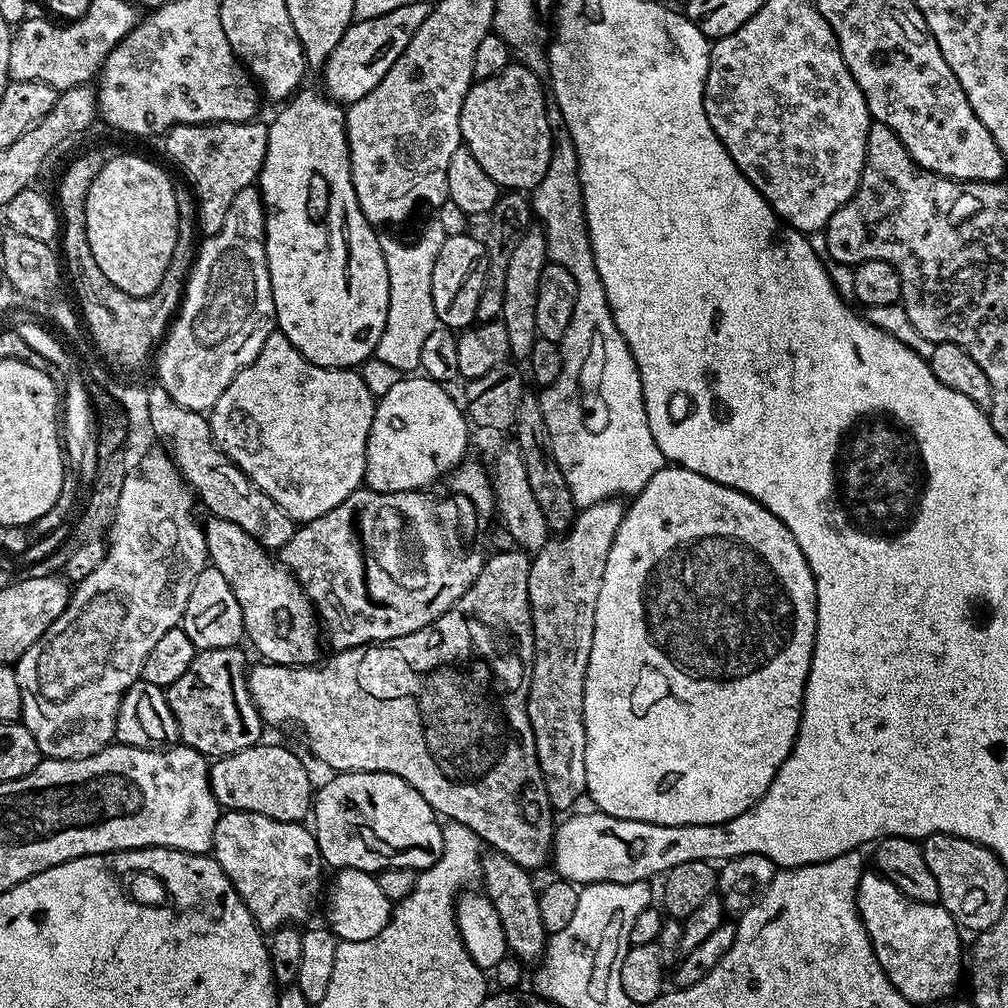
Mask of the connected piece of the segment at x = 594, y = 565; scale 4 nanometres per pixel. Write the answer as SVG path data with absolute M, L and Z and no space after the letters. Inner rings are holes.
M619 499L603 500L589 508L577 511L576 519L572 521L567 532L549 539L540 552L531 557L530 566L530 610L532 611L532 629L534 630L534 662L532 663L532 681L530 682L530 694L528 695L528 713L530 714L530 726L534 730L534 742L540 769L546 782L548 797L553 809L560 808L575 809L576 803L586 792L586 730L584 729L584 683L586 682L586 666L592 663L590 658L590 646L594 642L594 610L598 610L598 594L602 594L602 574L606 574L606 558L610 554L610 546L614 542L614 534L618 534L618 526L622 526L625 505Z

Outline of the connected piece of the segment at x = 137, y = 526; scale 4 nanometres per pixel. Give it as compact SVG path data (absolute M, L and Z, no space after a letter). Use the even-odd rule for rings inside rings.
M164 450L149 452L140 468L129 471L125 481L122 482L121 497L118 498L116 514L106 533L104 557L98 564L98 570L93 570L91 574L86 574L86 578L79 580L71 589L66 610L62 610L62 614L58 614L58 618L52 623L50 630L46 630L46 634L42 634L42 638L38 638L38 642L34 642L34 646L30 646L30 650L26 650L26 654L22 654L22 658L16 661L14 665L16 681L22 694L22 722L26 726L26 730L30 730L30 734L34 734L34 742L38 742L41 757L53 760L77 760L93 756L115 741L116 715L120 700L127 688L134 686L141 679L146 654L150 654L150 650L162 639L162 634L166 634L166 630L177 627L183 621L186 602L190 602L190 590L194 590L194 582L198 578L198 574L202 574L202 570L209 567L210 564L206 550L204 525L199 519L196 521L196 516L192 513L192 500L194 504L193 489L185 484L184 477L176 469L176 463L172 460L171 455Z

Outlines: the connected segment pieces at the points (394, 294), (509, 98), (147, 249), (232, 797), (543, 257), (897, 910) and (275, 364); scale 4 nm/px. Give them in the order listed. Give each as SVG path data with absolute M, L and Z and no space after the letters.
M386 234L380 236L382 254L386 258L386 270L390 278L390 306L386 314L386 330L378 338L375 359L401 370L419 369L422 358L422 342L430 330L438 327L434 314L434 298L430 298L430 278L434 274L434 262L438 250L442 250L444 236L420 236L416 244L403 244Z
M519 62L509 64L502 74L494 74L494 78L477 80L469 88L462 102L460 115L460 139L463 147L474 154L474 158L482 165L482 170L494 178L494 182L504 190L531 190L542 182L542 174L546 174L546 166L550 166L552 153L552 131L546 118L546 88L540 85L541 77L531 67Z
M144 156L105 159L98 178L90 182L90 194L86 194L90 254L118 290L131 296L149 296L158 290L178 242L176 189L171 178Z
M261 742L241 752L213 759L208 777L212 783L214 798L224 810L253 812L254 814L262 814L266 818L294 824L303 821L304 816L311 813L314 804L314 784L312 788L310 776L303 762L290 749L283 748L280 744Z
M543 227L528 228L526 234L522 234L522 242L514 246L514 254L510 254L510 266L506 266L506 298L499 315L506 326L513 357L526 358L530 350L534 350L534 342L538 339L538 278L542 278L542 270L549 262Z
M875 870L863 873L856 887L856 908L860 912L860 921L864 923L866 934L872 943L874 954L892 985L907 998L909 1005L943 1002L953 995L960 984L960 935L954 917L944 909L944 905L923 904L904 896L898 886L891 884L885 876Z
M273 330L270 338L266 338L258 358L254 358L254 362L250 362L250 366L242 369L232 379L230 386L226 386L222 398L218 398L218 402L210 410L210 423L216 444L220 447L221 452L233 464L237 464L248 475L248 479L252 483L258 485L270 498L274 498L274 502L278 502L278 506L282 506L282 510L286 510L286 514L290 514L292 520L303 522L305 520L313 520L319 516L325 516L327 512L334 510L334 506L341 504L350 493L355 492L357 488L364 484L366 446L370 438L370 426L374 422L376 401L377 397L373 396L371 390L367 388L366 382L359 371L318 366L306 359L290 342L290 338L286 338L286 334L282 334L279 330Z

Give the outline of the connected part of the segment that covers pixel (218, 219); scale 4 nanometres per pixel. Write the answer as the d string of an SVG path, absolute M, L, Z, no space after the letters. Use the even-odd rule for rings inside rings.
M175 124L163 137L168 156L188 175L198 205L198 228L205 237L218 234L226 222L226 210L241 190L257 183L266 158L268 124Z

